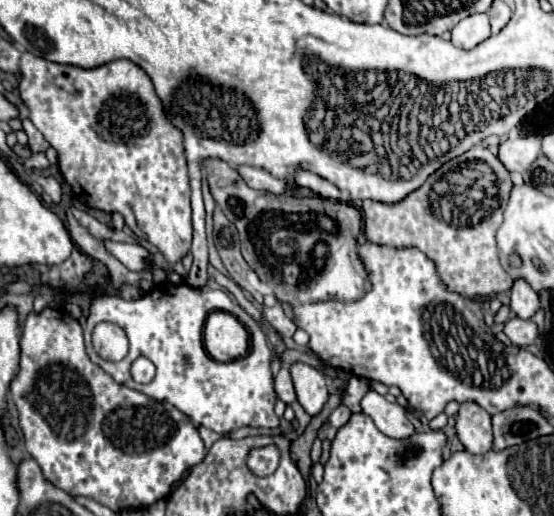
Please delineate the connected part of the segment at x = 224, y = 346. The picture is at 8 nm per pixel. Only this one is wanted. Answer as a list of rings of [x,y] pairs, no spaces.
[[[207,322],[203,340],[207,352],[219,362],[241,358],[249,350],[249,336],[241,322]]]

